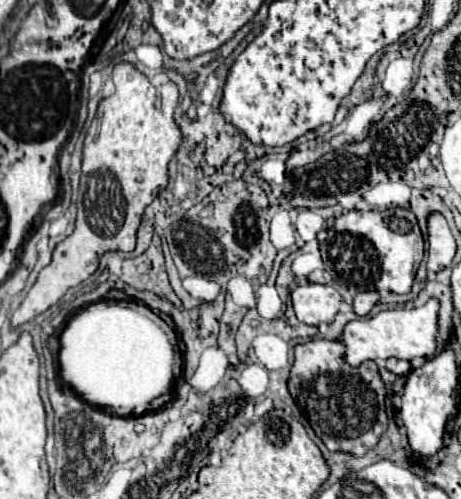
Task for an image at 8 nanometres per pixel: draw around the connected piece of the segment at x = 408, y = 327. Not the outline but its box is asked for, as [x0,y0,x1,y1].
[342,299,440,367]

